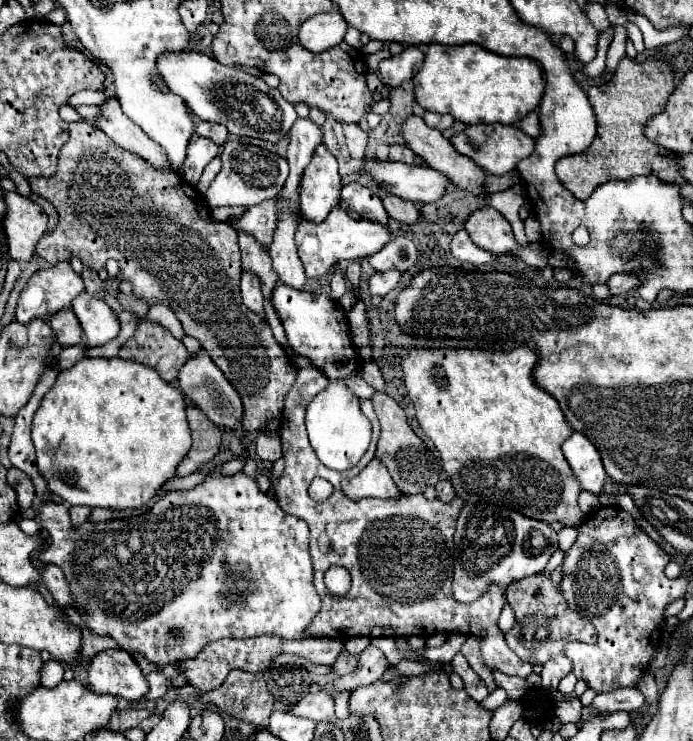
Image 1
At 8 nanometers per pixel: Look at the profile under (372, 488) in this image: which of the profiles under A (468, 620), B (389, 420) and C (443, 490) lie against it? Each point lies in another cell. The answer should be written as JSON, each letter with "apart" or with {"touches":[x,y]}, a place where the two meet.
{"A":{"touches":[364,497]},"B":{"touches":[389,473]},"C":"apart"}

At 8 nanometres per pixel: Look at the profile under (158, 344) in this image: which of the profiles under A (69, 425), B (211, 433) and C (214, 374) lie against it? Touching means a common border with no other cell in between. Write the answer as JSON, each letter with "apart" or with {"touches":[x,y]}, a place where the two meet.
{"A":{"touches":[146,366]},"B":"apart","C":{"touches":[180,368]}}

